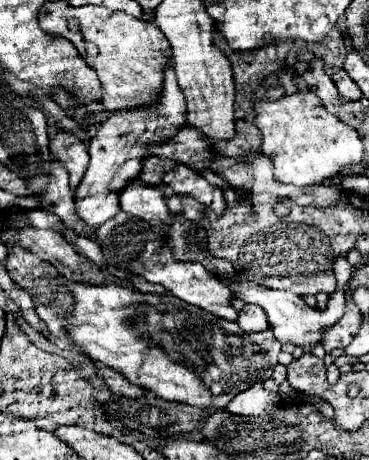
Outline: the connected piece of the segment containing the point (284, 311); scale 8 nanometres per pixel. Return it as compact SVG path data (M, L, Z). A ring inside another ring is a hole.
M341 258L341 260L335 262L335 272L337 272L337 276L339 276L339 290L329 296L329 306L327 306L325 312L317 312L317 310L309 308L309 306L303 302L303 298L301 298L301 296L295 296L291 290L269 290L269 288L263 288L263 286L255 284L255 282L245 280L245 278L239 280L239 282L229 282L229 284L231 284L231 290L235 292L235 296L237 296L239 300L251 302L251 304L259 304L259 306L267 312L269 322L271 322L271 328L273 328L275 338L277 338L279 342L289 342L289 344L301 346L301 348L305 348L305 354L309 354L309 352L313 350L313 346L321 342L323 332L325 332L327 328L335 326L335 322L337 322L337 320L343 316L343 312L345 312L345 292L343 292L343 288L345 288L345 284L347 284L349 278L351 278L353 268L351 268L351 264L349 264L345 258Z

